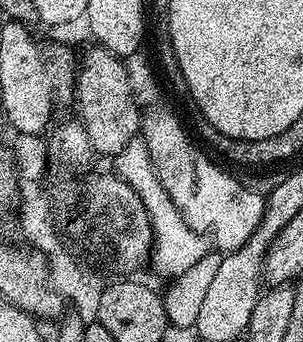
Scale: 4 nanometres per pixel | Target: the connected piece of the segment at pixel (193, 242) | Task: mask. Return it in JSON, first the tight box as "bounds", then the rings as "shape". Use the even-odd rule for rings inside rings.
{"bounds":[114,140,206,279],"shape":[[[134,140],[121,153],[117,153],[114,164],[116,164],[117,171],[120,172],[119,180],[127,183],[140,196],[140,202],[144,204],[144,209],[148,213],[152,224],[150,266],[152,265],[153,271],[161,273],[166,277],[165,279],[173,279],[189,271],[190,267],[194,266],[194,263],[198,263],[205,255],[206,242],[184,222],[178,207],[174,207],[170,195],[166,195],[166,187],[162,187],[162,183],[154,171],[150,151],[146,151],[143,140]]]}

